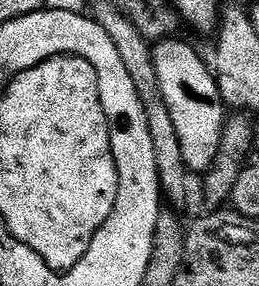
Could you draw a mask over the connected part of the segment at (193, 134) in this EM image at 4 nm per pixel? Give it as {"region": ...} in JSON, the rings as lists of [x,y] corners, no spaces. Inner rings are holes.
{"region":[[[167,39],[153,46],[156,63],[156,79],[160,79],[160,91],[164,91],[164,103],[172,111],[172,123],[176,127],[176,135],[180,135],[180,151],[184,151],[184,163],[191,174],[205,174],[216,159],[216,151],[220,151],[220,135],[228,116],[227,106],[222,104],[222,96],[218,90],[218,80],[214,77],[211,66],[202,62],[202,57],[186,41]]]}

